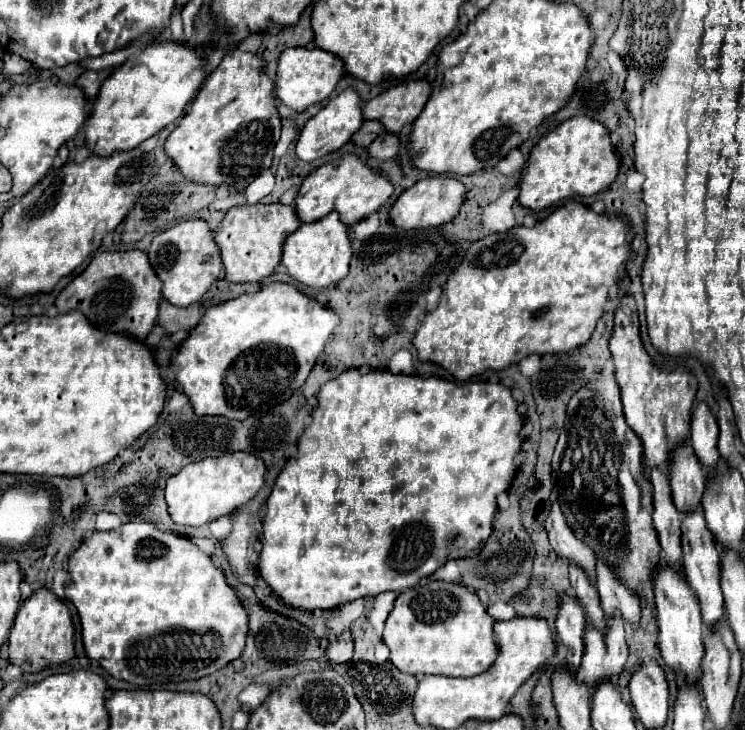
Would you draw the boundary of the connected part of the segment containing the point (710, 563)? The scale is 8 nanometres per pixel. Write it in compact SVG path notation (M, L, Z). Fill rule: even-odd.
M695 510L695 512L689 512L687 516L683 516L683 520L681 520L681 548L683 548L683 570L685 570L685 576L689 574L687 582L691 584L691 588L699 596L705 628L711 628L725 614L723 592L719 586L721 550L713 538L713 532L707 528L707 522L705 522L705 516L701 510Z

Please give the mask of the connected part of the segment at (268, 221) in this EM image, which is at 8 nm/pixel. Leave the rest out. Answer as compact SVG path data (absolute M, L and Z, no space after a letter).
M255 204L235 206L223 218L215 232L215 244L223 260L223 272L227 282L261 282L281 262L281 244L285 236L301 226L295 208L283 204Z

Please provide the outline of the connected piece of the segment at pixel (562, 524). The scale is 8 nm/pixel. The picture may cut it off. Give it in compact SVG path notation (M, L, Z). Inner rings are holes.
M551 496L551 512L545 520L545 530L549 534L553 550L569 562L581 564L581 568L585 568L589 578L595 582L595 552L573 534L557 504L557 496Z

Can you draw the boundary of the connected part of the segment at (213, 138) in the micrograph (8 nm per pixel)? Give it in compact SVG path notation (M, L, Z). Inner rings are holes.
M231 50L225 54L221 64L205 84L201 86L199 94L191 102L187 114L177 122L177 128L169 134L165 140L165 154L173 160L177 170L191 182L195 184L209 184L209 186L221 186L227 184L229 190L241 192L245 190L255 176L259 176L263 170L271 166L273 158L273 148L279 140L281 134L281 118L275 108L275 96L273 96L273 78L269 78L263 72L263 58L251 52L241 52L241 50ZM257 120L271 120L273 126L271 130L265 128L263 124L259 126Z

